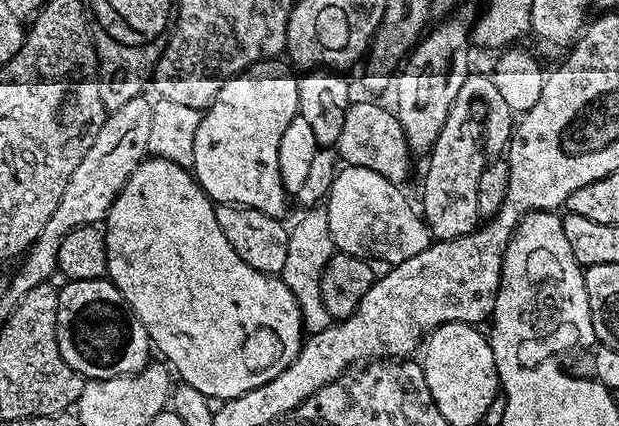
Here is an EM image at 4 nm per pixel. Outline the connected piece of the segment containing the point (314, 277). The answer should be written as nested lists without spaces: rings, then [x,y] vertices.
[[[321,206],[310,207],[304,214],[306,216],[297,225],[292,225],[287,246],[287,262],[283,262],[283,270],[279,276],[291,290],[291,294],[295,294],[304,323],[325,326],[330,323],[331,317],[323,306],[321,275],[327,262],[335,254],[333,239],[329,233],[329,214]]]

